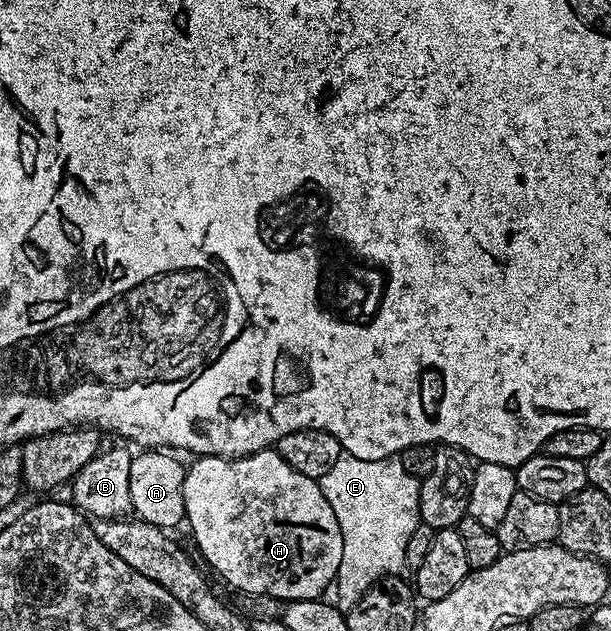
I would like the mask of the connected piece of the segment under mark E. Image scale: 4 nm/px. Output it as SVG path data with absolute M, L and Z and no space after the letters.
M343 452L340 459L336 459L332 471L320 479L324 499L336 514L336 523L340 523L340 535L344 539L344 555L340 555L340 567L336 578L338 598L336 604L339 609L348 611L359 599L366 594L368 587L372 587L382 577L393 577L406 569L404 547L408 547L408 535L416 531L420 523L418 515L418 486L419 478L408 475L404 471L401 456L385 457L384 459L356 459L351 453Z

